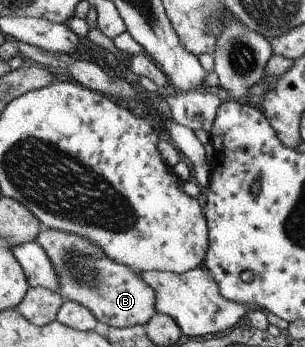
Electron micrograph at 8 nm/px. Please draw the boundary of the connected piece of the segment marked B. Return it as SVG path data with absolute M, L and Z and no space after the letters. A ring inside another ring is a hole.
M43 228L38 232L35 242L44 250L52 270L58 278L58 294L62 299L74 300L86 308L100 328L144 326L156 313L154 290L146 286L138 273L128 266L119 264L104 256L104 252L90 244L90 240L76 234Z

